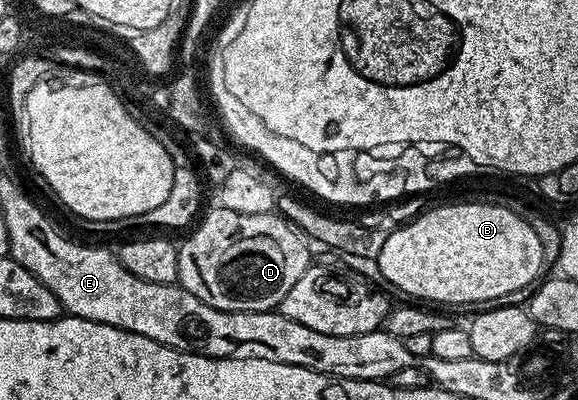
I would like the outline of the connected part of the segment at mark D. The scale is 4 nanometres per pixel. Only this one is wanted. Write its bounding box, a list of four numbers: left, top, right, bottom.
[178,207,313,311]

